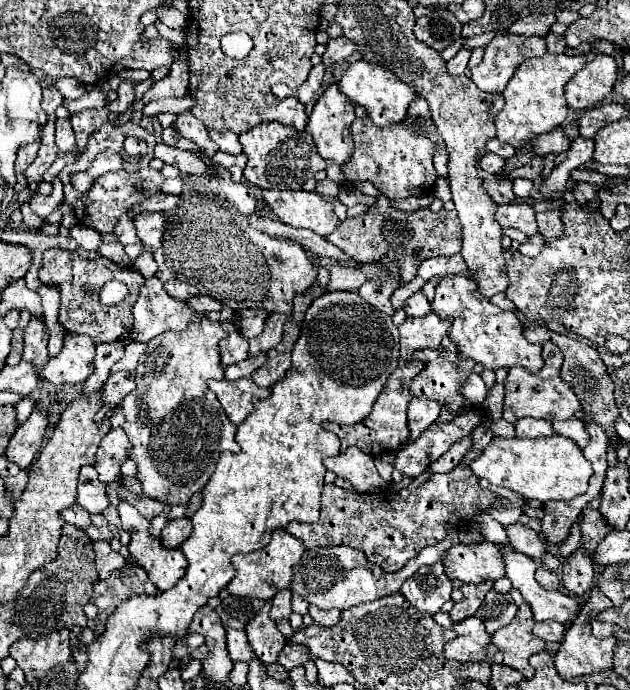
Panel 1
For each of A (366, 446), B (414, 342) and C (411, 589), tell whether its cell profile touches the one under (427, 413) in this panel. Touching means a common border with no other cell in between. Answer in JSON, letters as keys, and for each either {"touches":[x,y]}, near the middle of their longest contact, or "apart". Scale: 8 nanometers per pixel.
{"A":{"touches":[407,420]},"B":"apart","C":"apart"}

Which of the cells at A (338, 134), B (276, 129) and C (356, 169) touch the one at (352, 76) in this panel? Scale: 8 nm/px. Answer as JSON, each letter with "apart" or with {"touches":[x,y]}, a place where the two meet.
{"A":{"touches":[344,94]},"B":"apart","C":{"touches":[394,123]}}

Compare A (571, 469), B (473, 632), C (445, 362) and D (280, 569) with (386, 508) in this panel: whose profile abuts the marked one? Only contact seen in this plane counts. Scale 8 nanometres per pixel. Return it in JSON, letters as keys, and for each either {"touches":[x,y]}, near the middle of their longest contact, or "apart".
{"A":{"touches":[473,472]},"B":"apart","C":"apart","D":{"touches":[296,538]}}

